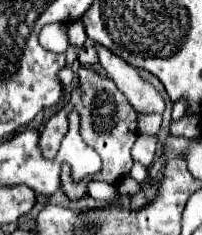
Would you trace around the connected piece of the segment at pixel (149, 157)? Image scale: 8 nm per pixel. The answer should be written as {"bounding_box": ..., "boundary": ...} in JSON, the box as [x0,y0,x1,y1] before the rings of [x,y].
{"bounding_box":[133,134,157,168],"boundary":[[[139,134],[135,146],[133,146],[133,160],[149,168],[155,160],[155,150],[157,150],[157,138],[155,136],[143,136]]]}

